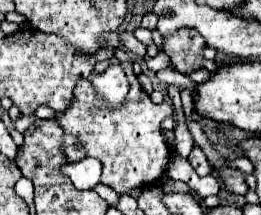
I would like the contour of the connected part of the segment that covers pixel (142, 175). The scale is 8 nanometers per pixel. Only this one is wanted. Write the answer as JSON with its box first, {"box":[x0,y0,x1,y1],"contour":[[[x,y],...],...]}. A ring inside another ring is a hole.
{"box":[56,58,174,194],"contour":[[[112,58],[106,62],[98,62],[94,66],[94,72],[100,74],[112,64],[120,64],[126,76],[130,76],[130,94],[122,104],[122,108],[108,110],[104,102],[96,96],[92,84],[88,80],[80,80],[80,84],[76,84],[76,96],[72,100],[72,108],[68,108],[68,112],[56,114],[56,122],[64,128],[66,134],[64,146],[67,147],[62,149],[70,163],[78,162],[85,156],[98,158],[104,168],[100,182],[112,186],[120,194],[130,194],[136,188],[156,184],[166,174],[172,158],[172,148],[164,140],[162,120],[170,118],[174,110],[168,102],[154,104],[150,100],[150,96],[142,90],[130,64],[122,64],[116,58]],[[78,140],[82,142],[81,147],[75,145]]]}

